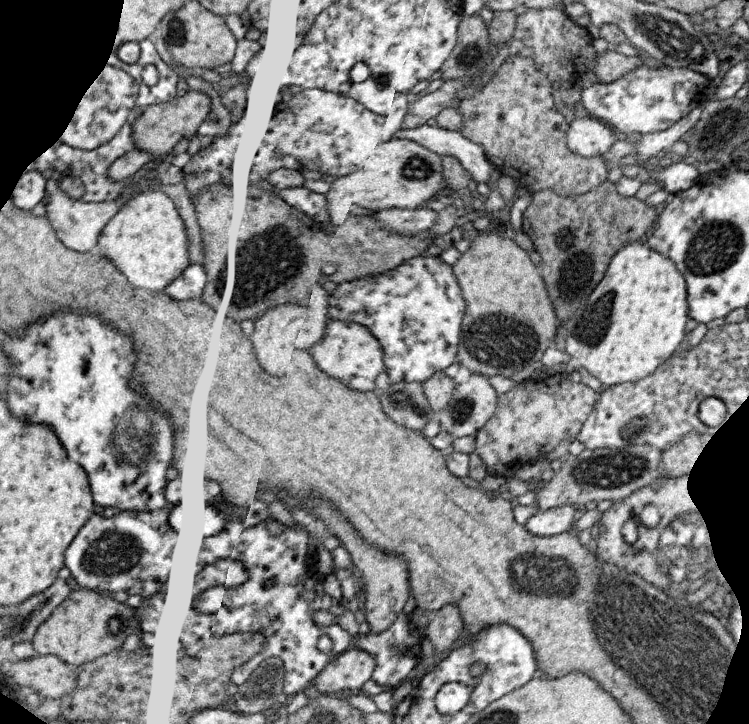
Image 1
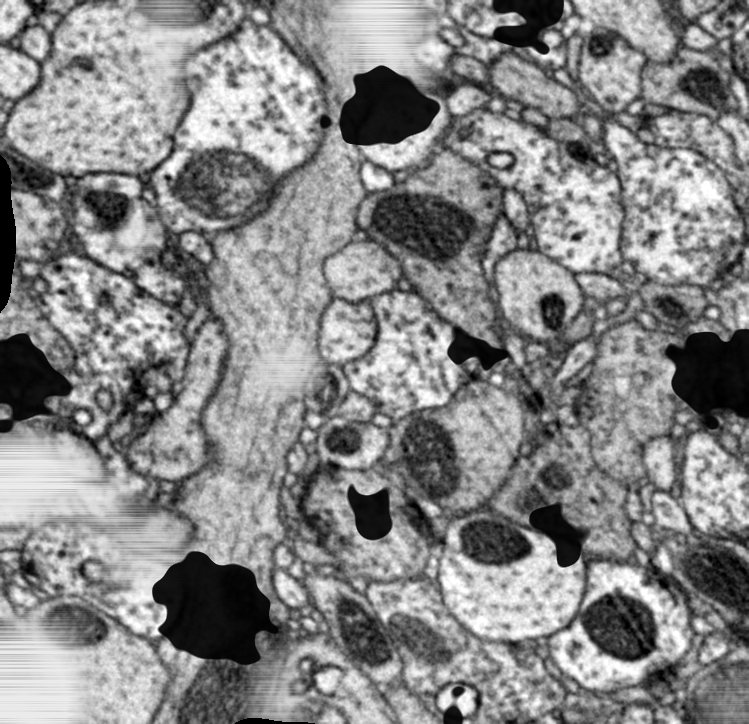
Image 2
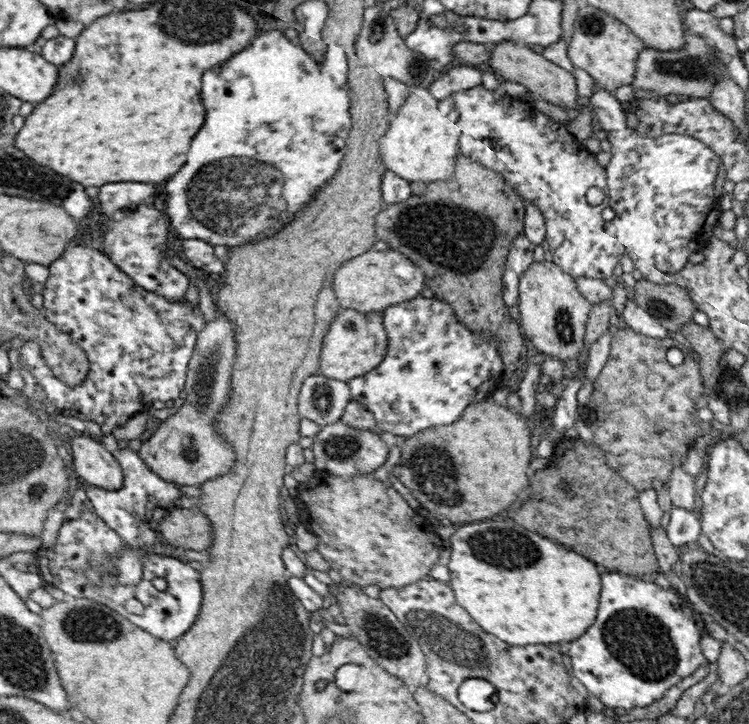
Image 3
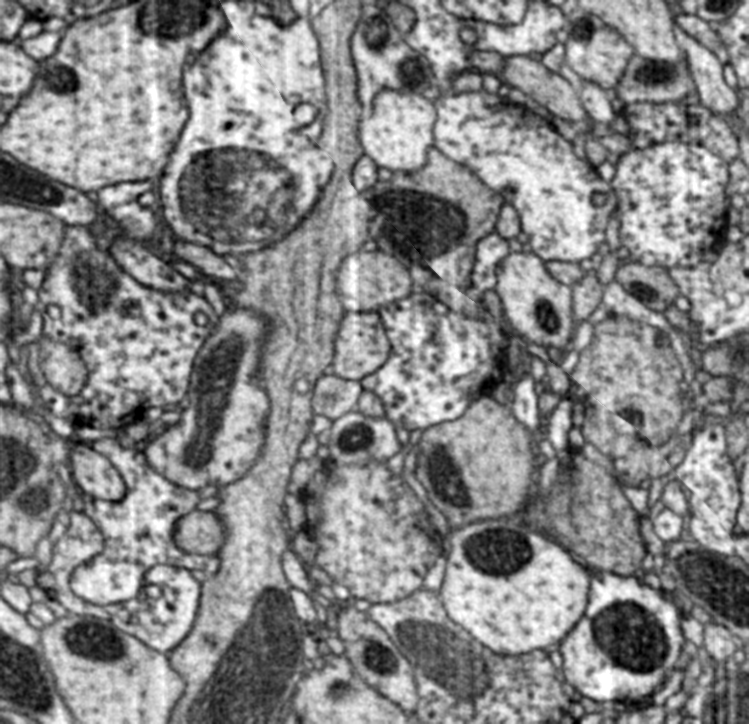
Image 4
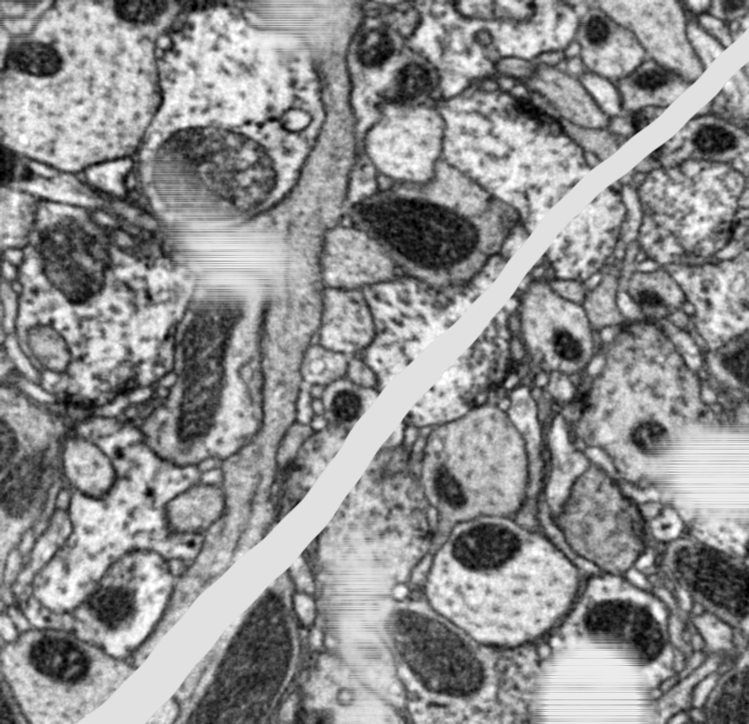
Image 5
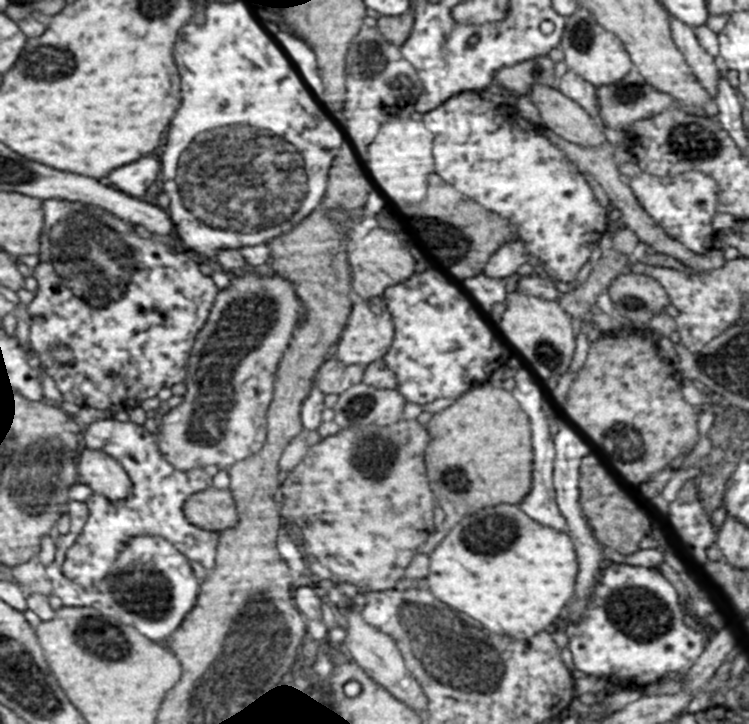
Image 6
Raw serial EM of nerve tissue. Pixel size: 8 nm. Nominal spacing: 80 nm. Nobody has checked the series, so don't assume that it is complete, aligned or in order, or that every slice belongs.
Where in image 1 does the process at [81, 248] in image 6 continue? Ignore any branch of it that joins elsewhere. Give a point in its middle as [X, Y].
[285, 588]

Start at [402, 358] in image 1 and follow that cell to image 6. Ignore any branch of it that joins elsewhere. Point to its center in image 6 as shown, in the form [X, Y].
[452, 331]

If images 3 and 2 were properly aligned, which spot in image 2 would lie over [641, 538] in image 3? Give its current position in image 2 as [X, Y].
[622, 525]

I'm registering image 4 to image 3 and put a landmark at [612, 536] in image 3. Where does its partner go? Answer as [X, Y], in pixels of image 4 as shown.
[604, 534]

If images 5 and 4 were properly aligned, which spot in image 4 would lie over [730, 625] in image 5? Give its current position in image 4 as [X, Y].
[731, 629]

